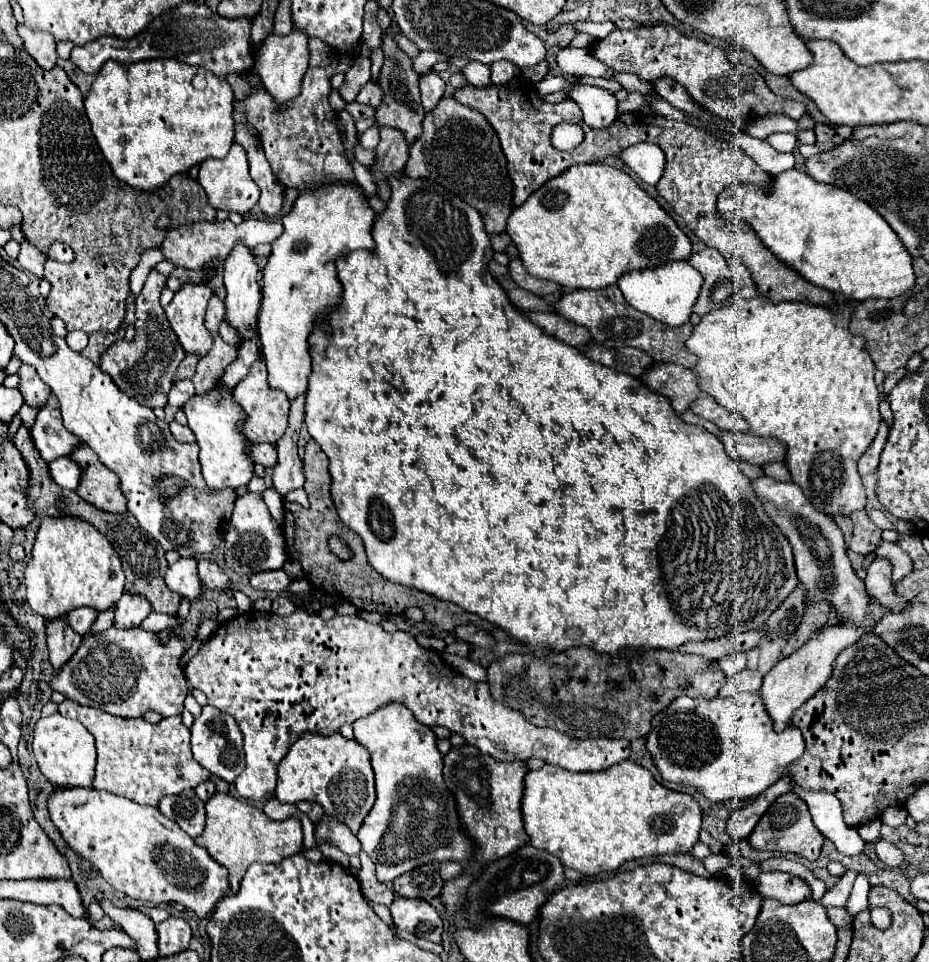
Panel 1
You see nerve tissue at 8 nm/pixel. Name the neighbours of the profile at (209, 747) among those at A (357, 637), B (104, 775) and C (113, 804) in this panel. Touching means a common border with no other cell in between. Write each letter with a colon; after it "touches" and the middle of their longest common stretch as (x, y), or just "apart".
A: touches (241, 733)
B: touches (193, 754)
C: apart

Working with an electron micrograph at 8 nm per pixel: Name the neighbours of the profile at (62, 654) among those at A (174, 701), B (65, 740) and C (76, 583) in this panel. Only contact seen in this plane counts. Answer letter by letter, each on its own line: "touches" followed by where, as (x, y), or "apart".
A: touches (72, 655)
B: apart
C: touches (55, 618)

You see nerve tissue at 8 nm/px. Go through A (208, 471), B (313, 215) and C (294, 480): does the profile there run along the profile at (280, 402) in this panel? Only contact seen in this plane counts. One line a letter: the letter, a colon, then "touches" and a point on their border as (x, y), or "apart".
A: touches (243, 413)
B: touches (269, 382)
C: touches (287, 423)

